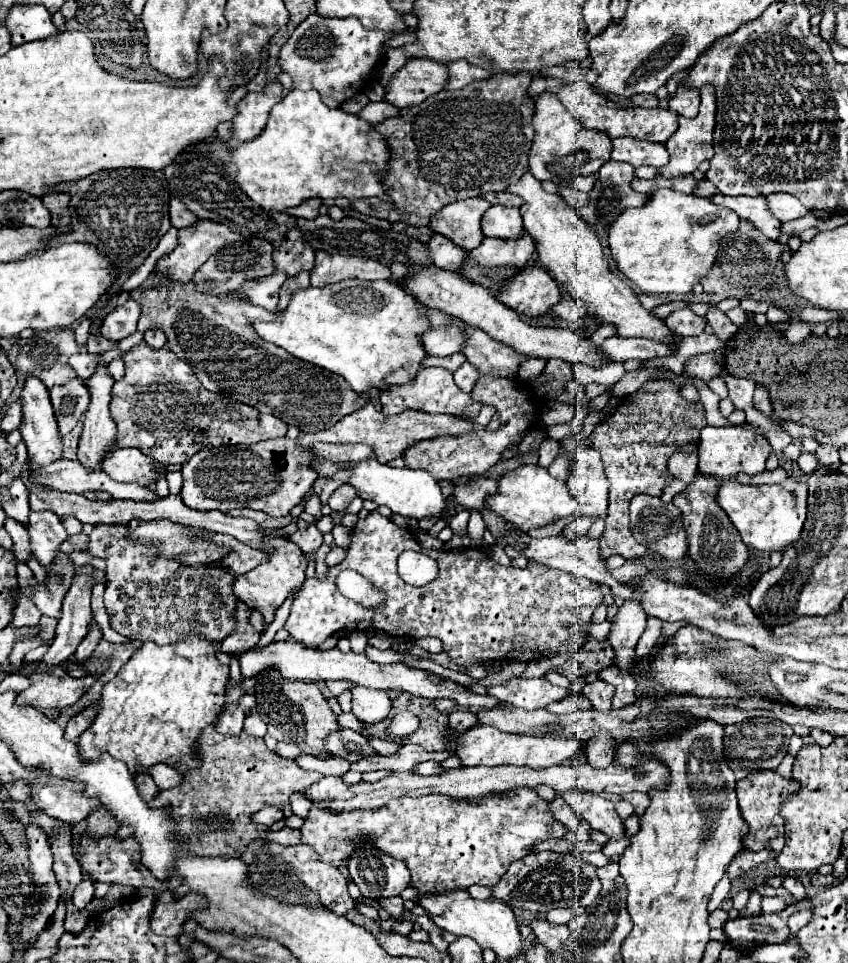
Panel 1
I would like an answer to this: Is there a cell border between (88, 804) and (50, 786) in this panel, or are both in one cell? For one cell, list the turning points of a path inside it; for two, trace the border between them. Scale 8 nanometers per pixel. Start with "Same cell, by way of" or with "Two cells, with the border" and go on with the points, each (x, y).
Same cell, by way of (69, 797)

